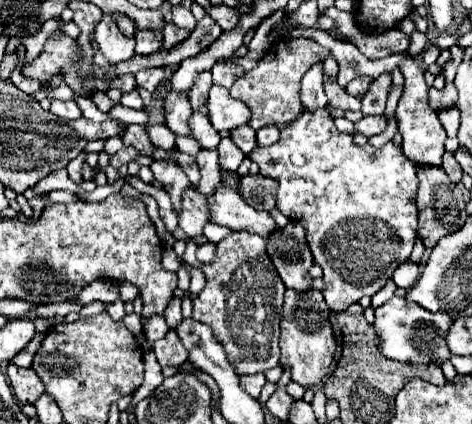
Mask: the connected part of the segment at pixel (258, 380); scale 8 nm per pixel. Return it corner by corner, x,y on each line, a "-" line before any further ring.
261,372
251,374
251,376
241,376
241,388
255,400
259,398
263,384
265,384
265,374
261,374

